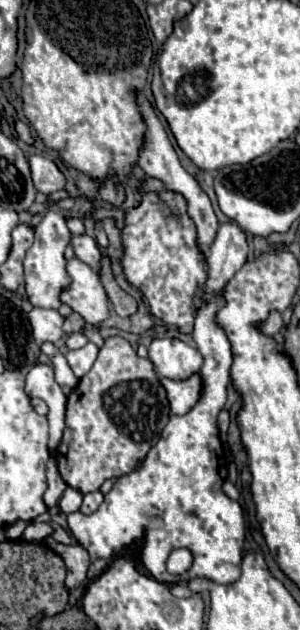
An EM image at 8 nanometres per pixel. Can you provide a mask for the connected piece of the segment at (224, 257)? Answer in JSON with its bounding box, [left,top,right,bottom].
[68,221,248,585]

